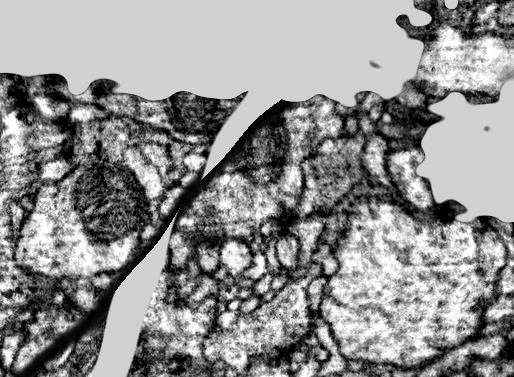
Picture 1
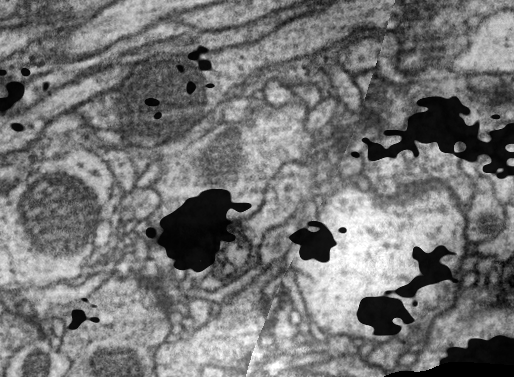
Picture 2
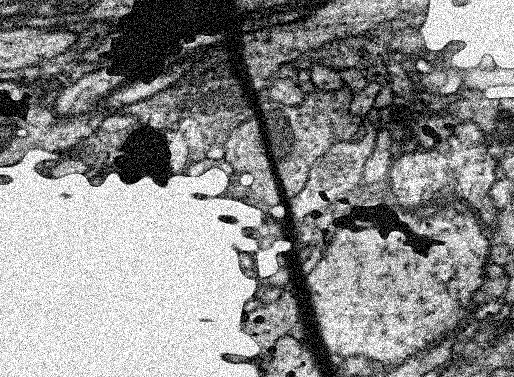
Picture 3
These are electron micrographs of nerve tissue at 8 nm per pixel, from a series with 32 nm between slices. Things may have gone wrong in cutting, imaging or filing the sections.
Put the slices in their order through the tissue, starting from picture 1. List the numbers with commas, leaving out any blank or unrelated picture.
1, 3, 2

